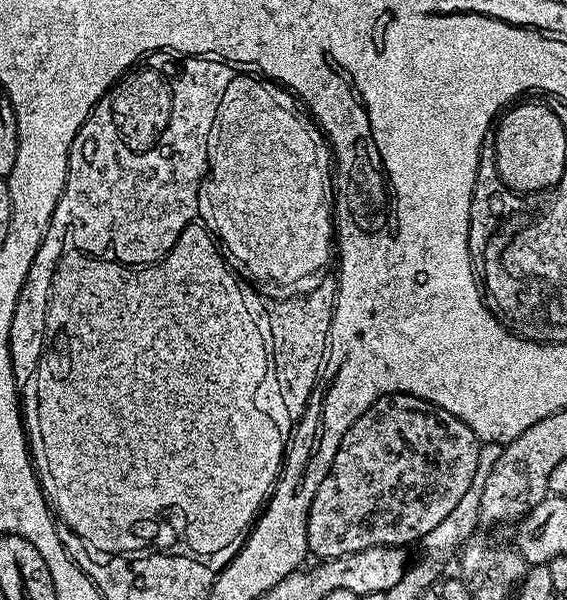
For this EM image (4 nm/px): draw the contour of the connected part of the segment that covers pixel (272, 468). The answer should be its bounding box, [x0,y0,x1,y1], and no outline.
[31,224,287,556]

